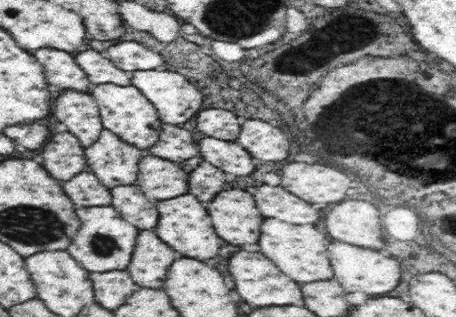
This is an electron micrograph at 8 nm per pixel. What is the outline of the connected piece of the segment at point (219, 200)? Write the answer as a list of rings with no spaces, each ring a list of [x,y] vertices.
[[[224,188],[222,192],[218,192],[212,202],[206,204],[208,214],[212,216],[212,224],[216,234],[220,236],[220,240],[224,240],[226,244],[232,246],[252,246],[260,242],[260,234],[262,234],[262,224],[264,224],[264,216],[258,210],[256,198],[248,192],[248,190],[238,190],[238,188]]]

